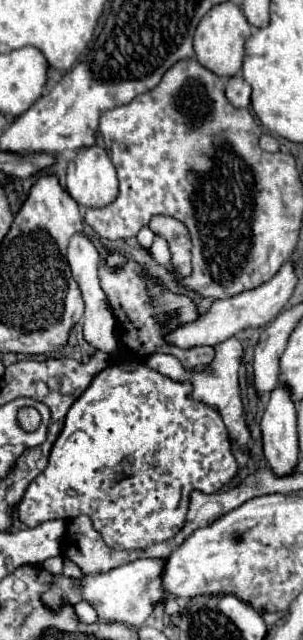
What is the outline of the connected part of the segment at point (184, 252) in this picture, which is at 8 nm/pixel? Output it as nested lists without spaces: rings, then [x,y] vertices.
[[[155,215],[149,223],[149,229],[169,243],[173,269],[179,277],[187,277],[191,273],[191,239],[187,227],[173,217]]]

